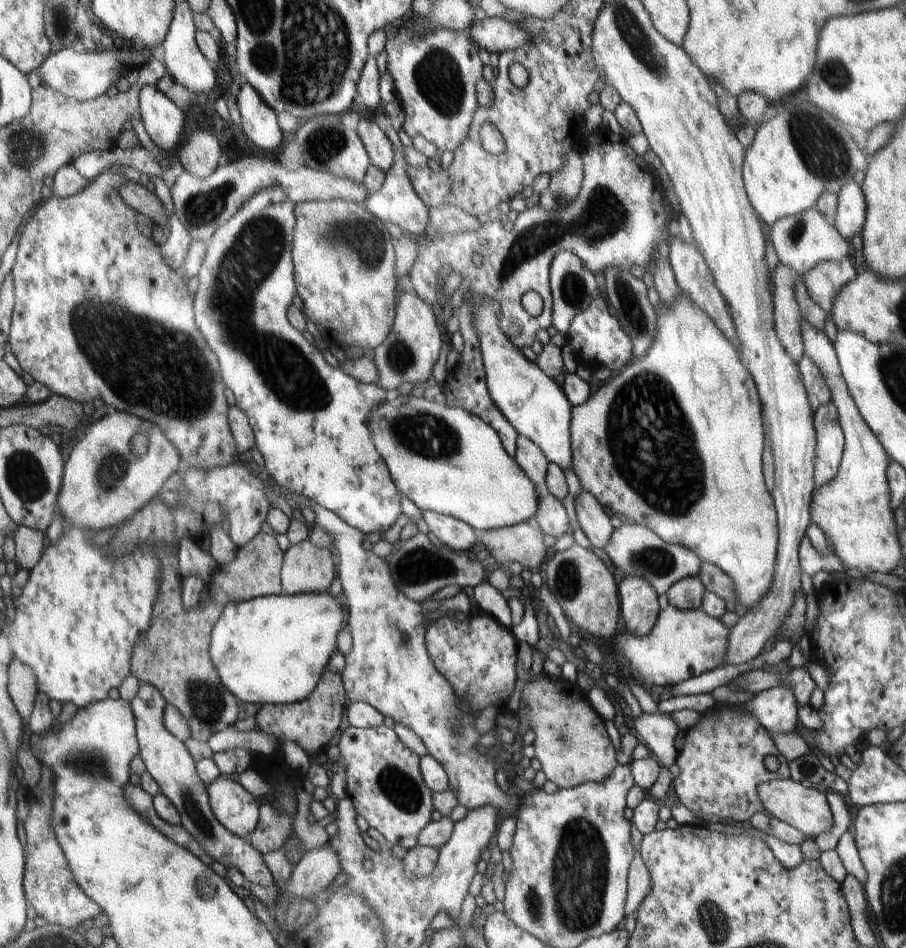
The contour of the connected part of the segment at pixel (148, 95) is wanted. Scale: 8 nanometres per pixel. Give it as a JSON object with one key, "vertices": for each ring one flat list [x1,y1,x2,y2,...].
{"vertices":[[155,86,140,90,141,119,152,142,164,150,176,150,186,136,182,109]]}

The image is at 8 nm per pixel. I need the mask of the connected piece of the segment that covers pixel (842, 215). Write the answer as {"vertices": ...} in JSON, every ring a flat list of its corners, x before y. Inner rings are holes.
{"vertices":[[855,181,844,185,837,195,835,214,831,223,838,232,844,235,846,240,851,241,864,226,865,196,861,186]]}

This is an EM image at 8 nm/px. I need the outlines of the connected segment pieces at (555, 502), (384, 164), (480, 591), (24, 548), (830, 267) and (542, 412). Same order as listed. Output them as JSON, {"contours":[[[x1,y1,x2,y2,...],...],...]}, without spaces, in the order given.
{"contours":[[[549,491,538,495,538,512,534,518,544,534,550,534,556,539,574,531,562,501,552,496]],[[361,116,356,124,355,131,365,146,371,163,385,173,390,170,394,162,393,145,377,123]],[[489,581,482,582,473,587,472,594,481,612,493,616,498,623,507,629,512,629,513,618,507,599,502,597,501,592,496,590]],[[17,526,13,539,15,562,26,570,36,566,42,558,43,549,47,545,45,533,41,530,34,530,34,528]],[[852,258,838,262,820,262,801,276,812,300,829,316,836,294,857,277]],[[472,300,476,306,474,312,474,330,480,338,480,350,485,370,486,386,492,402,498,410,506,417,506,420,514,427,518,434,530,438,534,444,542,448,549,462,557,464,562,470,572,470,572,447,570,446,570,418,572,416,572,405,568,402,559,381,546,376,540,367,528,360,523,352,518,350,498,327,498,312,500,304,494,300]]]}

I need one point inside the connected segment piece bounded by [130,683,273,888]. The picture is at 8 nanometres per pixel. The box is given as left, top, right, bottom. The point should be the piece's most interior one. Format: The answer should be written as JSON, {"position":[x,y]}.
{"position":[166,759]}

